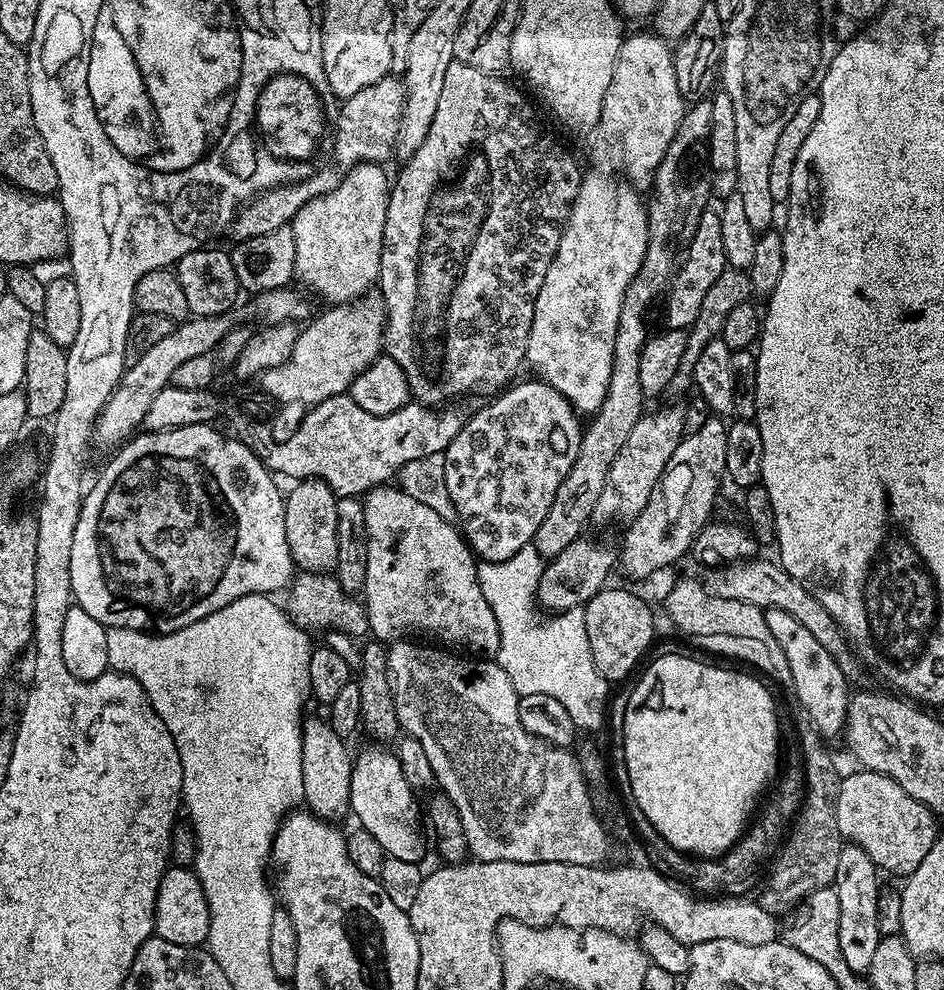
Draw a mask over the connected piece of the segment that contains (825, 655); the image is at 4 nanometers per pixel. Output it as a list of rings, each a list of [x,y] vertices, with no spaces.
[[[777,608],[764,609],[766,626],[770,634],[778,638],[778,646],[782,646],[782,654],[786,654],[786,662],[790,662],[790,674],[793,675],[791,691],[796,692],[800,704],[804,707],[807,719],[815,726],[816,731],[825,738],[840,736],[844,723],[848,721],[848,702],[850,699],[849,681],[843,670],[836,665],[836,660],[824,647],[794,618],[794,614],[786,614],[786,610]]]

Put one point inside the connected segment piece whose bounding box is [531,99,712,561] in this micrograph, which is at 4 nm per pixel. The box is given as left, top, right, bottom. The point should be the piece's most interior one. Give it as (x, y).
(671, 219)

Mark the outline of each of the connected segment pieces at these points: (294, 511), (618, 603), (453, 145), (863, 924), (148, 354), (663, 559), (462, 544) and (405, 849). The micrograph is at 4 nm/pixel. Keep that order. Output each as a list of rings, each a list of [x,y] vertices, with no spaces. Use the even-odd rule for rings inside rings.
[[[309,478],[291,487],[284,496],[284,521],[293,565],[305,572],[331,573],[338,562],[338,497],[321,480]]]
[[[605,586],[583,605],[586,639],[590,641],[590,654],[594,654],[594,666],[598,666],[598,674],[609,682],[624,680],[632,671],[635,673],[636,663],[647,654],[656,636],[656,620],[652,617],[651,606],[628,588],[612,587]]]
[[[457,59],[446,66],[442,95],[438,97],[438,111],[434,113],[434,122],[430,122],[426,142],[422,142],[422,146],[418,146],[418,150],[407,157],[405,164],[408,165],[394,176],[394,183],[388,193],[378,281],[378,291],[384,298],[384,309],[388,315],[382,348],[390,358],[394,358],[394,362],[398,362],[398,366],[402,366],[411,399],[417,404],[444,406],[459,401],[456,400],[459,396],[474,391],[479,384],[500,390],[513,379],[511,376],[520,364],[522,366],[525,363],[528,355],[530,322],[534,322],[534,302],[538,298],[538,290],[542,290],[542,278],[546,278],[546,270],[550,270],[560,235],[564,233],[564,224],[568,221],[572,203],[580,189],[582,171],[576,165],[575,158],[536,117],[531,102],[514,85],[507,84],[504,78],[500,74],[474,70],[474,66],[466,66]]]
[[[845,843],[838,854],[838,874],[835,890],[838,894],[838,906],[842,906],[838,917],[838,947],[842,949],[842,959],[850,970],[866,974],[870,970],[870,961],[881,934],[878,930],[878,896],[882,889],[875,862],[856,844]]]
[[[226,312],[223,316],[192,316],[177,323],[162,342],[154,342],[146,351],[139,353],[136,360],[124,369],[124,376],[118,382],[116,389],[110,394],[106,406],[101,410],[99,419],[96,420],[94,429],[95,439],[104,444],[123,443],[143,423],[146,410],[154,402],[154,398],[162,389],[169,387],[174,370],[181,362],[190,358],[207,356],[215,353],[216,345],[232,328],[237,327],[237,313]]]
[[[715,414],[707,418],[709,420],[702,421],[693,432],[691,429],[678,450],[670,454],[670,462],[666,462],[666,470],[654,486],[650,502],[646,502],[642,514],[627,525],[624,545],[621,543],[618,548],[618,568],[632,580],[644,580],[670,567],[675,560],[687,557],[694,538],[713,515],[716,491],[720,488],[720,479],[723,481],[726,476],[728,424]]]
[[[399,486],[371,488],[364,493],[362,503],[368,551],[362,603],[368,609],[369,633],[381,642],[433,636],[436,639],[433,641],[444,646],[455,646],[473,657],[495,657],[500,648],[498,618],[494,618],[490,602],[486,602],[486,597],[482,595],[482,586],[478,586],[477,557],[468,547],[468,542],[458,531],[457,525],[434,514],[430,506],[422,506],[418,498],[410,498]]]
[[[372,746],[355,753],[353,774],[350,778],[349,806],[355,823],[370,830],[370,835],[382,846],[385,857],[402,858],[402,862],[420,864],[424,856],[424,840],[420,837],[422,812],[416,809],[417,797],[410,782],[402,778],[402,766],[395,751],[384,746]]]

